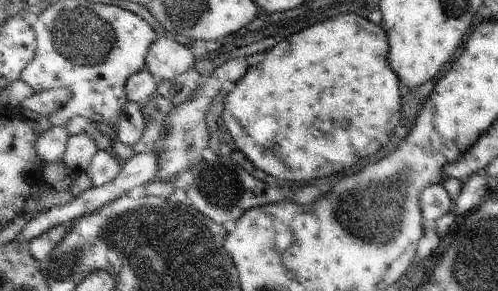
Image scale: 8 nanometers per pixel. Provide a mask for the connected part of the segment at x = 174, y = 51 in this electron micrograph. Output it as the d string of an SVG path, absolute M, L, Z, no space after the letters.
M162 36L148 49L145 68L159 80L170 80L193 68L196 60L190 47Z

